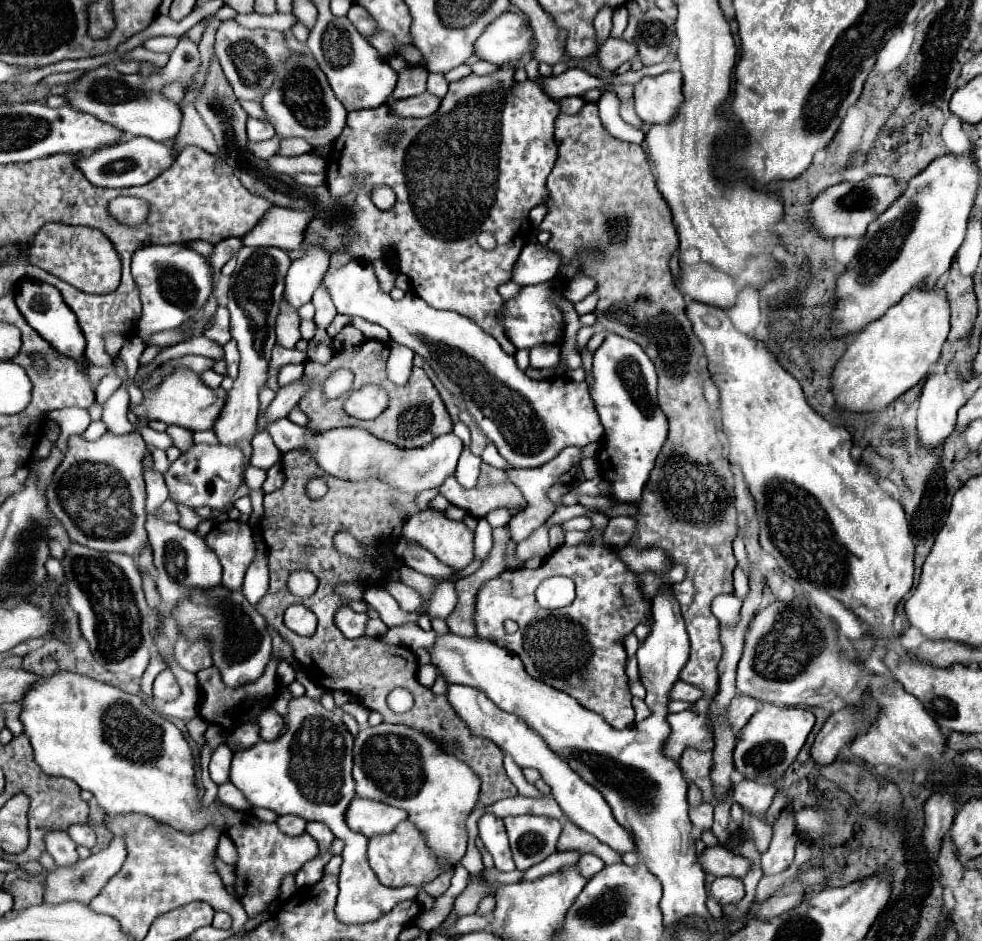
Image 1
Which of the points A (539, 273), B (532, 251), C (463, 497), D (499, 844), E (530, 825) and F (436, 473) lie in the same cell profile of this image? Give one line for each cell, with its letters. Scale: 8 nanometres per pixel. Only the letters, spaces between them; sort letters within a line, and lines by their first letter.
A B
C
D
E
F

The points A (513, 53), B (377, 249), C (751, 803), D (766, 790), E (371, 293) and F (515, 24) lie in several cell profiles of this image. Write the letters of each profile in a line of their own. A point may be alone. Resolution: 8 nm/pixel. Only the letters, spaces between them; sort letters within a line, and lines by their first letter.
A F
B
C D
E

